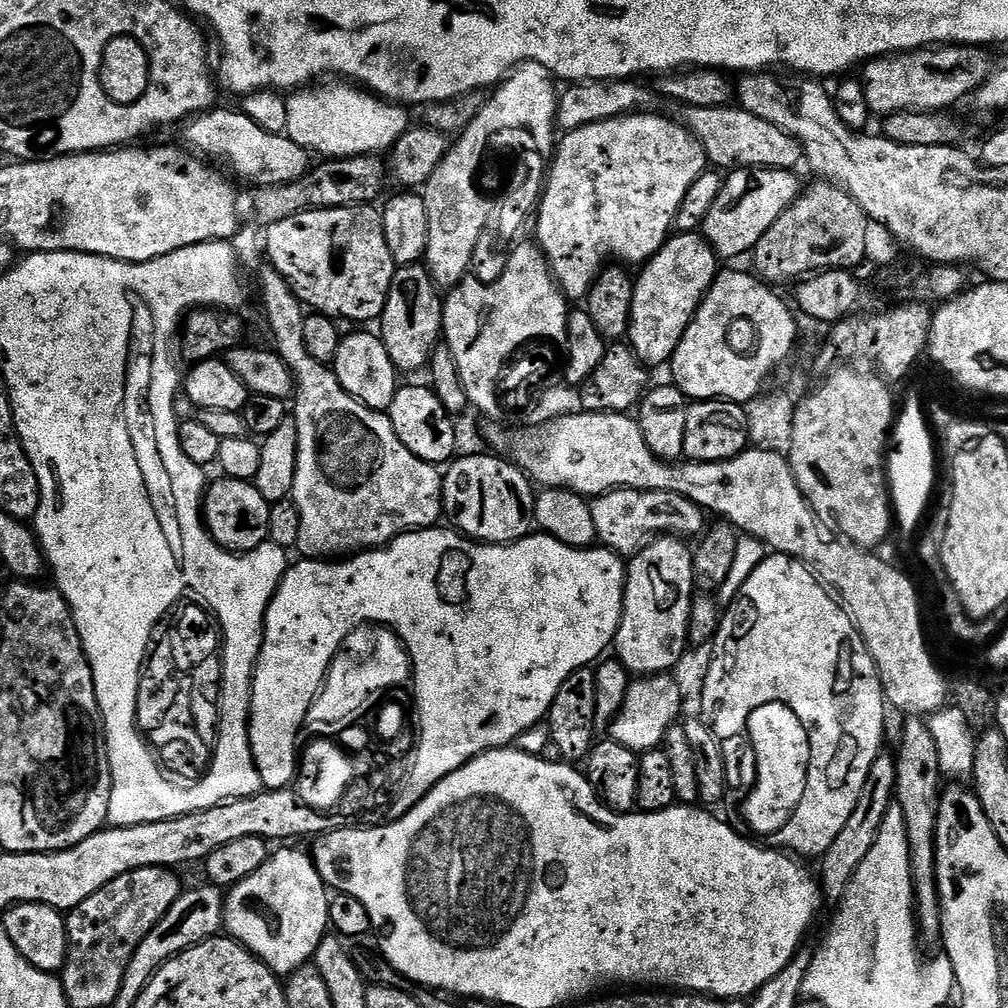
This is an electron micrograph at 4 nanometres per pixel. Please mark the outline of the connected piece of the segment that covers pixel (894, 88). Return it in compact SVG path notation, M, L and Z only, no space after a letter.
M933 46L867 61L862 68L862 83L869 113L877 112L880 118L898 112L943 113L963 96L971 97L988 79L994 64L984 52L980 46Z

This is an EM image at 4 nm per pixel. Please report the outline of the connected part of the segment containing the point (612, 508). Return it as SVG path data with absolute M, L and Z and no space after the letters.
M613 488L591 501L596 539L621 558L631 558L657 536L699 537L705 531L705 513L694 502L673 492L639 492Z

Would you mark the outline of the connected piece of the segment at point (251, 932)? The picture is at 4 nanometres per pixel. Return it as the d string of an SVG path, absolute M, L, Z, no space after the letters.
M296 846L281 847L284 848L281 852L273 851L271 855L269 855L268 861L266 861L257 872L250 874L250 878L238 882L230 889L224 901L224 928L226 929L227 935L231 937L231 939L237 940L243 948L249 948L249 950L253 952L271 972L276 973L276 975L281 978L291 976L293 972L305 967L305 965L315 957L318 946L322 942L322 938L330 928L328 922L328 901L330 899L329 889L326 887L323 878L318 874L316 864L313 862L311 855L309 855L307 851L299 852L298 849L292 847Z

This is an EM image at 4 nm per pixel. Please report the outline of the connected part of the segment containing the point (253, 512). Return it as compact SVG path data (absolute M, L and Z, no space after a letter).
M214 479L207 485L203 498L204 526L214 542L227 552L243 554L252 552L268 540L270 510L272 505L258 494L255 483L246 480Z

